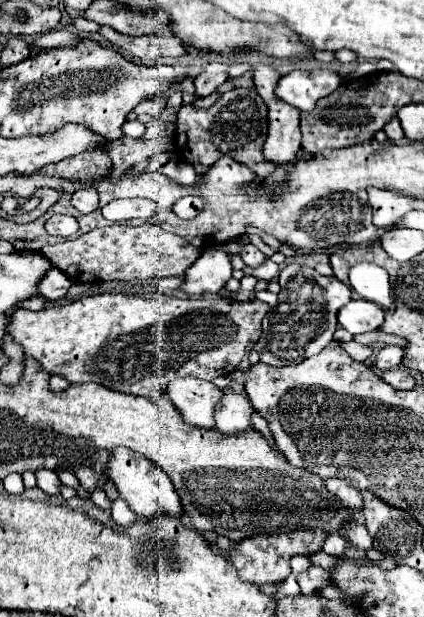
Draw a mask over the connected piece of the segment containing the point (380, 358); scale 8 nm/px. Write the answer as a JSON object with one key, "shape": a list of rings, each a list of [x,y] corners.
{"shape":[[[385,346],[377,352],[373,366],[379,370],[393,370],[403,360],[403,348],[401,346]]]}

